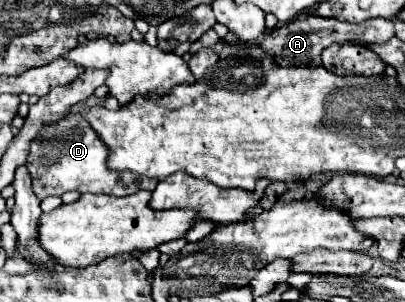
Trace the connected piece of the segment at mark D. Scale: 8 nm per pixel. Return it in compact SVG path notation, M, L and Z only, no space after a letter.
M69 113L61 121L47 125L37 139L33 139L33 149L27 159L27 169L33 177L33 191L39 199L61 197L65 191L79 193L111 193L115 195L115 175L105 171L105 145L81 115Z

